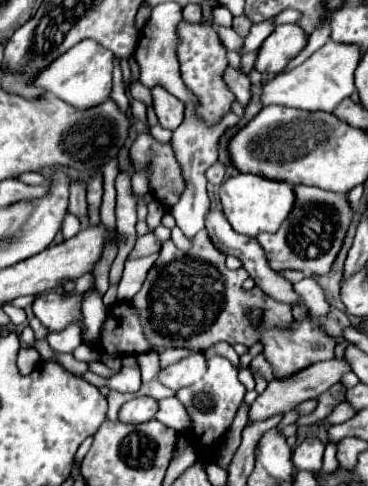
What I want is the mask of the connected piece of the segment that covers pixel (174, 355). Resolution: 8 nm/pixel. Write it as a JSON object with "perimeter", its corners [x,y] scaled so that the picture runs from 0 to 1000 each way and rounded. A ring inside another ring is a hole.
{"perimeter":[[[451,718],[451,722],[435,726],[435,751],[457,755],[457,751],[467,751],[467,747],[478,747],[478,743],[489,743],[489,739],[500,739],[511,726],[516,726],[511,718]]]}

